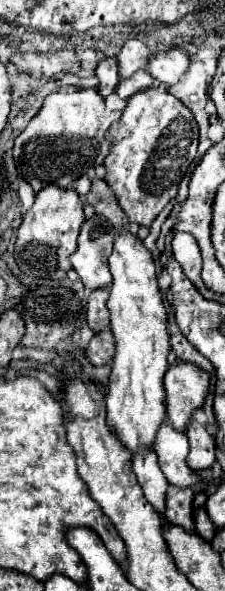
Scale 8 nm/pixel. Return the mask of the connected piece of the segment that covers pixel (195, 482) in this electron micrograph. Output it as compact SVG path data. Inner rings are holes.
M164 422L158 430L156 454L158 454L158 464L170 484L178 488L198 488L200 492L208 490L206 480L198 472L190 470L190 466L186 464L188 456L186 434L172 428L170 422Z

